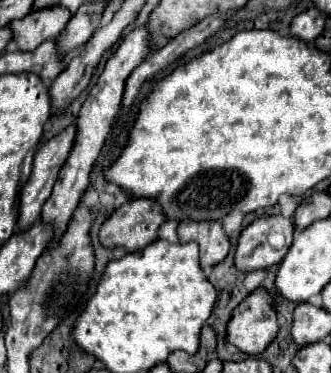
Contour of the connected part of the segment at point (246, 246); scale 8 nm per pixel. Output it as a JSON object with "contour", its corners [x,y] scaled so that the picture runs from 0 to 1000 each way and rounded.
{"contour":[[[855,576],[770,587],[722,635],[710,673],[716,721],[752,732],[770,721],[813,721],[819,710],[855,700],[885,630],[885,587],[861,587]]]}

